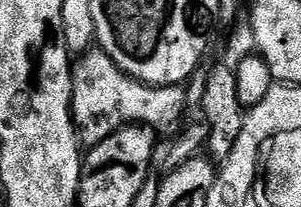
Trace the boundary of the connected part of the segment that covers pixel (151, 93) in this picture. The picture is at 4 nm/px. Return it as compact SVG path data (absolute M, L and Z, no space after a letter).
M95 47L90 51L82 54L74 62L72 71L71 71L71 115L75 122L75 127L77 130L77 136L84 146L90 147L101 143L101 139L105 139L109 135L113 135L115 131L126 125L150 125L152 129L156 131L162 131L162 129L171 129L175 124L178 123L179 119L183 115L183 109L188 106L187 104L187 91L183 85L146 85L141 83L137 79L133 79L125 71L121 71L121 67L117 67L117 63L113 63L113 59L109 59L109 55L105 55L102 49Z

